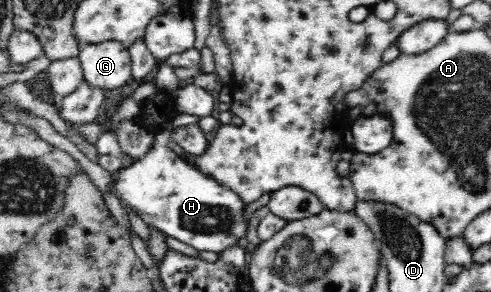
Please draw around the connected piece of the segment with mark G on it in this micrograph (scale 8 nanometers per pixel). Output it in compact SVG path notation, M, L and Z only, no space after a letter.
M118 41L81 45L77 58L83 81L95 89L115 91L132 78L128 48Z

